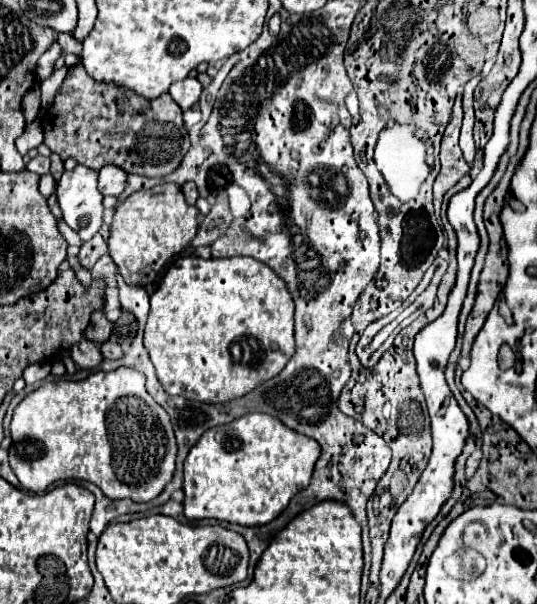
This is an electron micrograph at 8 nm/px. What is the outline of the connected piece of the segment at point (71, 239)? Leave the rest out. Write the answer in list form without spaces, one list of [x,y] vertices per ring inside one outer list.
[[[58,220],[58,222],[59,231],[68,243],[68,255],[77,255],[82,246],[79,235],[62,220]]]

